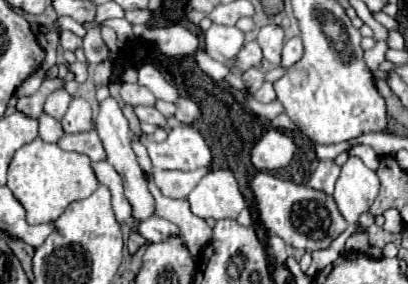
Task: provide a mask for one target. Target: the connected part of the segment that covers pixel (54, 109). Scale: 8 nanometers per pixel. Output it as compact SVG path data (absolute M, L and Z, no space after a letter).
M57 89L53 91L47 101L45 101L45 113L55 117L55 119L61 119L65 113L67 113L67 107L71 103L71 95L65 91L65 89Z

